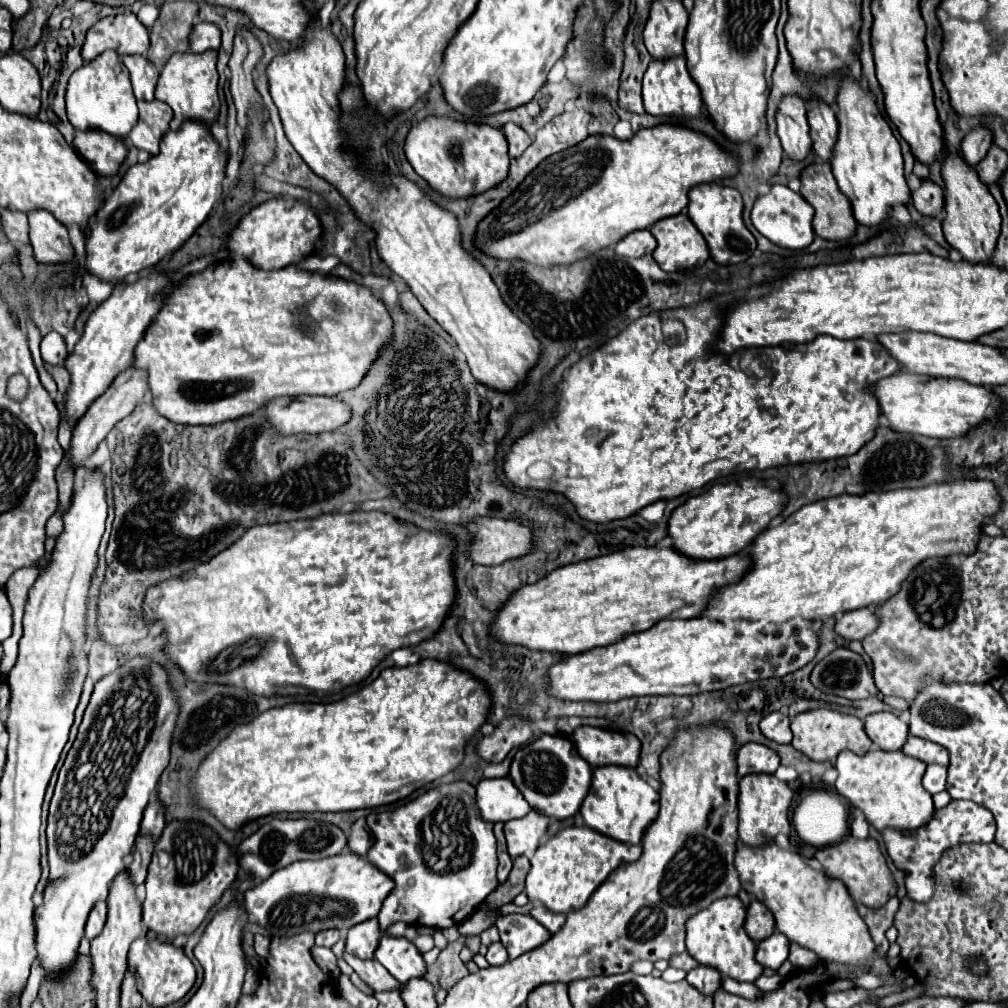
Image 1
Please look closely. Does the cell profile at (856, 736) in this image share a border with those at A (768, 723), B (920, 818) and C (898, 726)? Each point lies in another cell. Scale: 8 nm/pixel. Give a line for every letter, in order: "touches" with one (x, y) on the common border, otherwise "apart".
A: touches (791, 731)
B: touches (853, 753)
C: touches (866, 733)

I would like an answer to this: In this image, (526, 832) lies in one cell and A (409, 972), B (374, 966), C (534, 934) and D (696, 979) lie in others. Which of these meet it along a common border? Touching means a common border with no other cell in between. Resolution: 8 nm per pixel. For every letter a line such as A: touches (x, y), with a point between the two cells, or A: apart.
A: apart
B: apart
C: apart
D: apart

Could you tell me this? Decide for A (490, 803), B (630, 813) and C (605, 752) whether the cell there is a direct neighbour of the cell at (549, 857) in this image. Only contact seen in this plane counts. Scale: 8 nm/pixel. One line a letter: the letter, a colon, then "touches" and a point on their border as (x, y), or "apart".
A: apart
B: touches (610, 837)
C: apart

